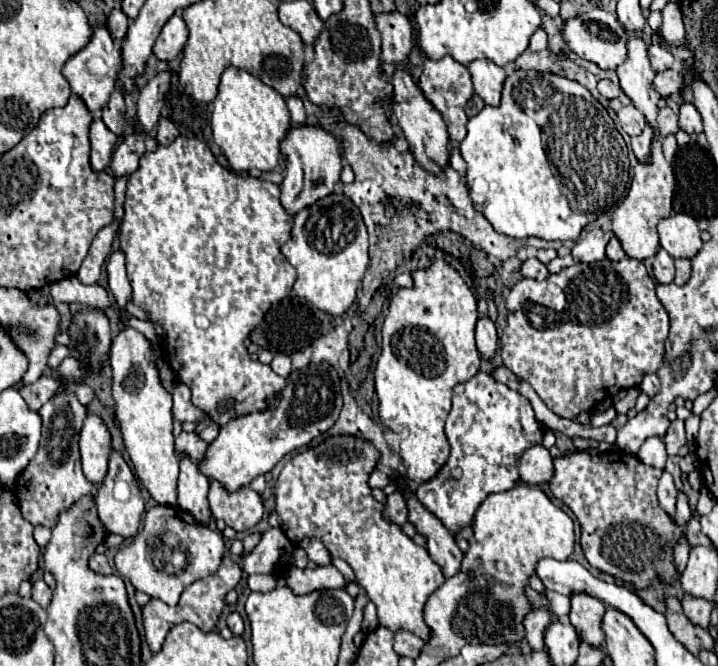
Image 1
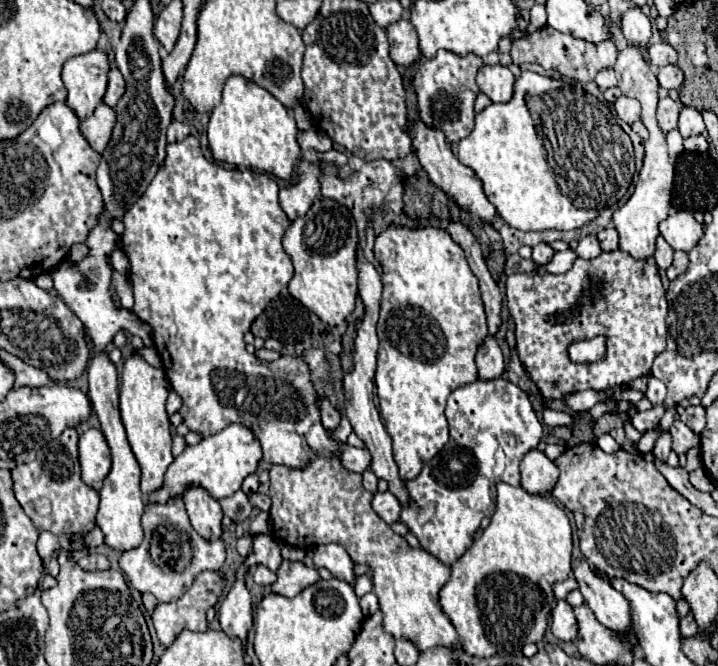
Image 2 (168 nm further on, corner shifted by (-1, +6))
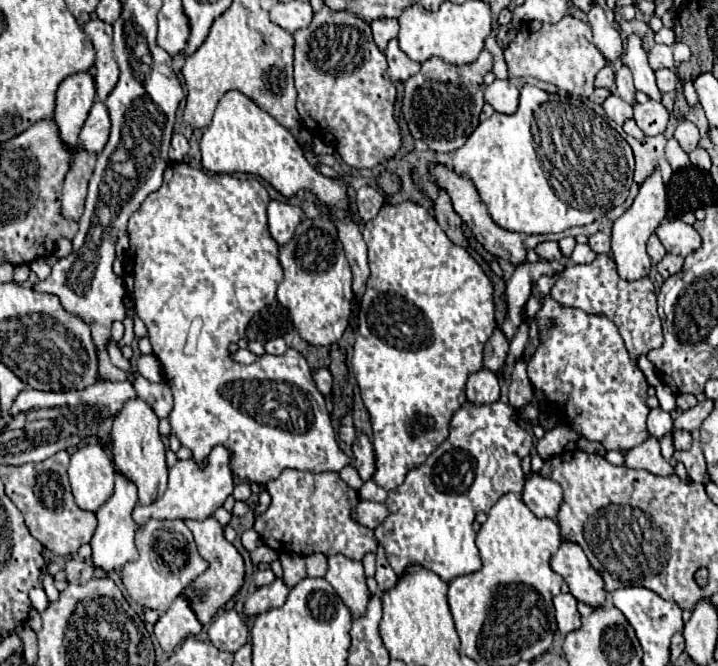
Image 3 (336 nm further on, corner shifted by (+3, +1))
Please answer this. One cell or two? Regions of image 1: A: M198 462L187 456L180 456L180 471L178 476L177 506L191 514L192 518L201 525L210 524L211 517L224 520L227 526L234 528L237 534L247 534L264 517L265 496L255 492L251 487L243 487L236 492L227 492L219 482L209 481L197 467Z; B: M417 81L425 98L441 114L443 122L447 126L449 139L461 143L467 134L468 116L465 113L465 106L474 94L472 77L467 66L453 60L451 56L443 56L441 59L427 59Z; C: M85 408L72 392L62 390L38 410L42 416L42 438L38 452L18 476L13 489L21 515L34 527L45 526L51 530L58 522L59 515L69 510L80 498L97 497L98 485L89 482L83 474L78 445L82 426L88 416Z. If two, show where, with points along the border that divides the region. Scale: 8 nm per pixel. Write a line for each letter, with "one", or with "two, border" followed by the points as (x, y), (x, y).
A: two, border (210, 481), (207, 501), (212, 515)
B: one
C: one

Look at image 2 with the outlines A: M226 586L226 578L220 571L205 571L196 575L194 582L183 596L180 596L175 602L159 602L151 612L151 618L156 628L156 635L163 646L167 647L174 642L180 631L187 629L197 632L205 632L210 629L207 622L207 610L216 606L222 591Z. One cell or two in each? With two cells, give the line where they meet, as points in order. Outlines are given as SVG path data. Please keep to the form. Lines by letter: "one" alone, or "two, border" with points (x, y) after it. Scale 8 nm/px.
A: one

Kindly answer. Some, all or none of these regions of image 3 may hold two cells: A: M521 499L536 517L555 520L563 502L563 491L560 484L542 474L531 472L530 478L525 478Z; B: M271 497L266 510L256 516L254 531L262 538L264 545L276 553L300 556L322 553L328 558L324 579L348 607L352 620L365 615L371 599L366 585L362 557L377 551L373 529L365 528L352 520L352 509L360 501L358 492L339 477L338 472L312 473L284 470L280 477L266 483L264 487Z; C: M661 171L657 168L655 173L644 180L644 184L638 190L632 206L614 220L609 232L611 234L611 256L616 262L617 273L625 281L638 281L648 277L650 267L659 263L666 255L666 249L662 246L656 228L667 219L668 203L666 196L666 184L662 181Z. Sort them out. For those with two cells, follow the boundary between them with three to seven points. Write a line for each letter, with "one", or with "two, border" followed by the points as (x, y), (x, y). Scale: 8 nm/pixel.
A: one
B: two, border (327, 557), (339, 553), (356, 560), (361, 560)
C: two, border (655, 232), (646, 241), (647, 255), (654, 264)

